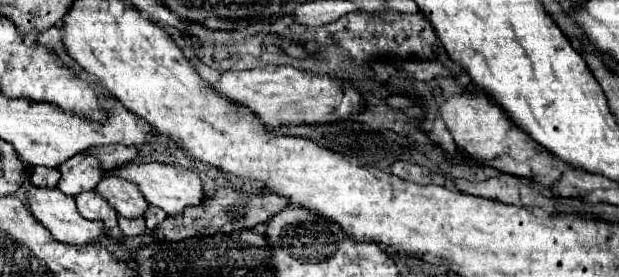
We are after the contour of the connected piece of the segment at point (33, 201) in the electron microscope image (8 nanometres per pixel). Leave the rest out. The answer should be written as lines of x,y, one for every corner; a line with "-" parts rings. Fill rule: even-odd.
30,188
26,192
26,204
30,208
30,214
36,222
40,222
54,240
64,242
64,244
90,244
90,242
98,242
98,238
104,234
104,226
102,222
96,220
86,220
78,210
76,210
76,202
72,196
62,194
58,188

